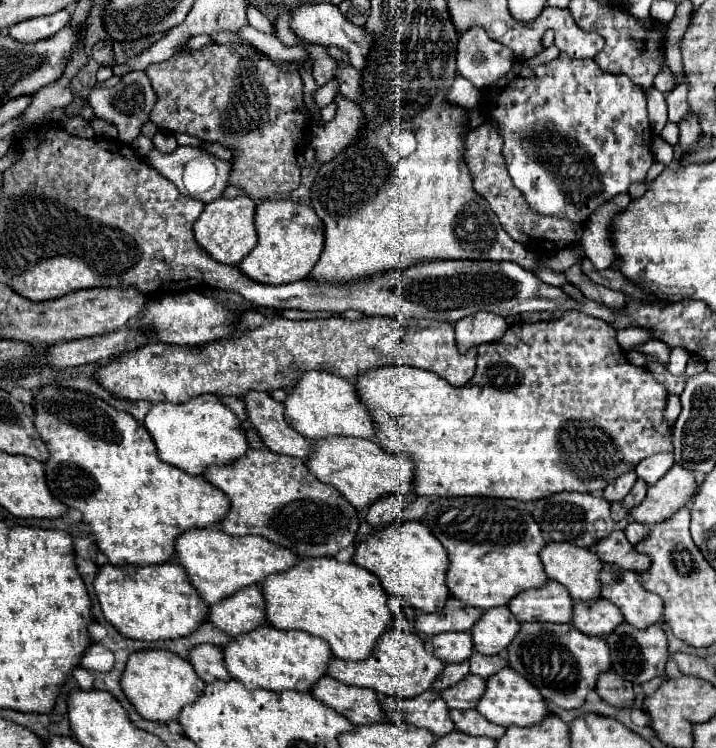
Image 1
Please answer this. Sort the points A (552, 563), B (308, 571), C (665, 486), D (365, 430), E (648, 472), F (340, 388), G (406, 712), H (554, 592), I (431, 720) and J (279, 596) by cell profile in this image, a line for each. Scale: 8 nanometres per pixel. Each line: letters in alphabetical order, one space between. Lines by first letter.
A
B J
C
D F
E
G I
H

